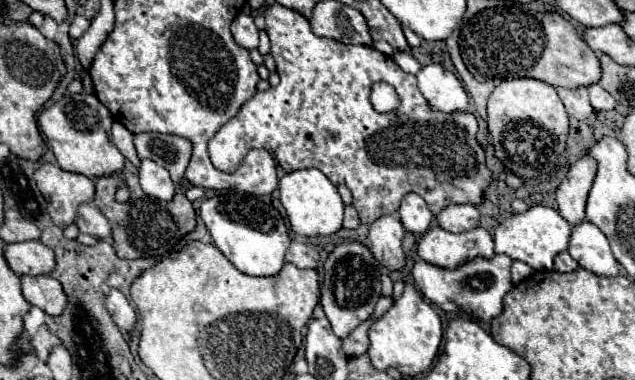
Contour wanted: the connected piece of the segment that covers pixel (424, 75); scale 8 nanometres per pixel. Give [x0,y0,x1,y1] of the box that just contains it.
[416,62,468,112]

